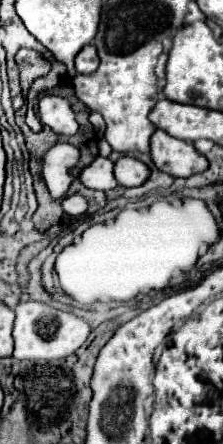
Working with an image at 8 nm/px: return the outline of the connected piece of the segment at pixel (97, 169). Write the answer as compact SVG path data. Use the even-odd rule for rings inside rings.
M98 156L90 166L86 166L82 172L80 172L80 180L86 188L90 190L102 190L102 192L108 192L112 188L118 186L116 178L114 178L114 162L110 158L102 158Z

